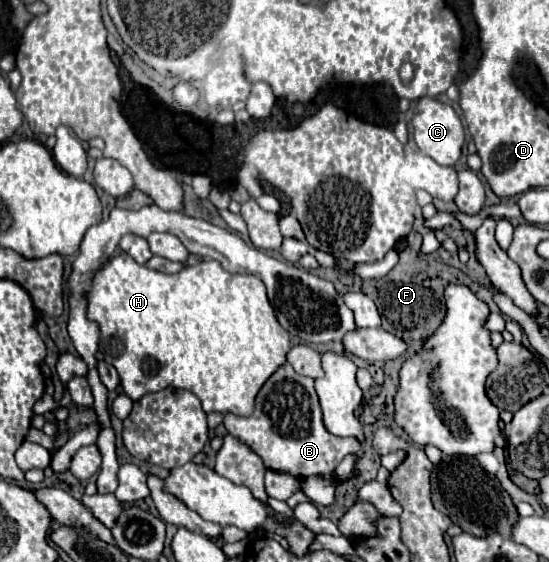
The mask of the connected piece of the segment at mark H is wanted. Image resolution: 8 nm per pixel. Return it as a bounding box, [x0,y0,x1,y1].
[88,252,290,416]

